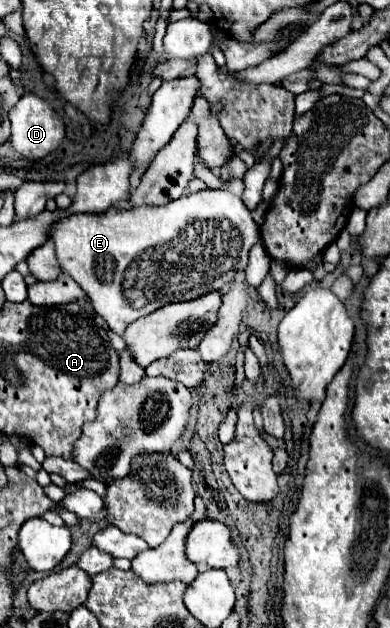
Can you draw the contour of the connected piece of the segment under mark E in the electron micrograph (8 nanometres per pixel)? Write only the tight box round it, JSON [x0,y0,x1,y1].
[49,189,259,335]

